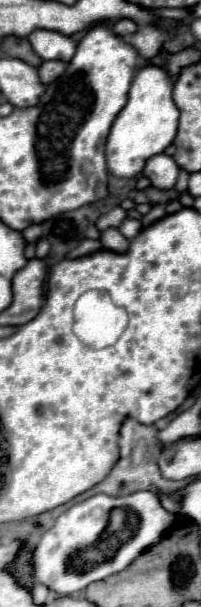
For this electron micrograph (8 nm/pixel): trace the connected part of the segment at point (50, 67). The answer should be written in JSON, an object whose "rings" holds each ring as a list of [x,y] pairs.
{"rings":[[[44,61],[38,67],[38,77],[44,85],[50,85],[52,81],[56,81],[62,75],[64,69],[66,69],[66,63],[62,63],[62,61]]]}

